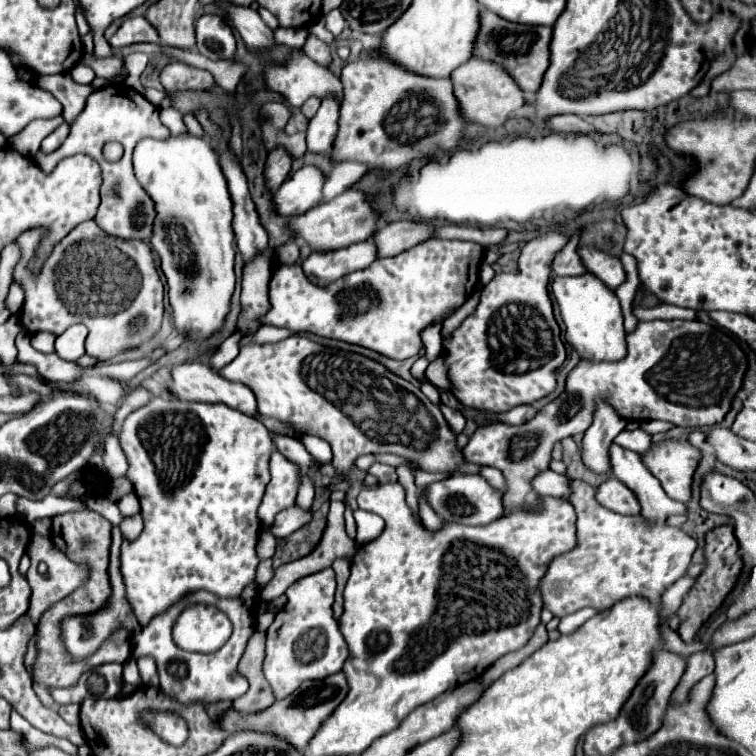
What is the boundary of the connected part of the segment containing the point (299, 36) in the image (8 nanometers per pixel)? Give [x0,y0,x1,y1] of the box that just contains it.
[274,27,308,47]

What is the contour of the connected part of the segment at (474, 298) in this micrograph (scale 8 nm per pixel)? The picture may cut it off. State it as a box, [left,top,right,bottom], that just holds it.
[442,292,480,335]

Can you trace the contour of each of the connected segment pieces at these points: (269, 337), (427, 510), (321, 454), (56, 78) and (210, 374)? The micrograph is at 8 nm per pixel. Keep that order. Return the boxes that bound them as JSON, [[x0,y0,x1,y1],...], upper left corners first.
[[242,325,292,345],[419,492,444,531],[302,435,332,463],[36,75,94,123],[170,361,258,415]]

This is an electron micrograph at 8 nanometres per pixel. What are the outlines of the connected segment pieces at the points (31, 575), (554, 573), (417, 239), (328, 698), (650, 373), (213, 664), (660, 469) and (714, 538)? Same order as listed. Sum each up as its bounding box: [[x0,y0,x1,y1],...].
[[28,535,86,625],[540,479,696,617],[374,221,434,257],[220,671,348,751],[462,321,748,509],[134,559,274,705],[642,439,700,503],[678,525,744,643]]

